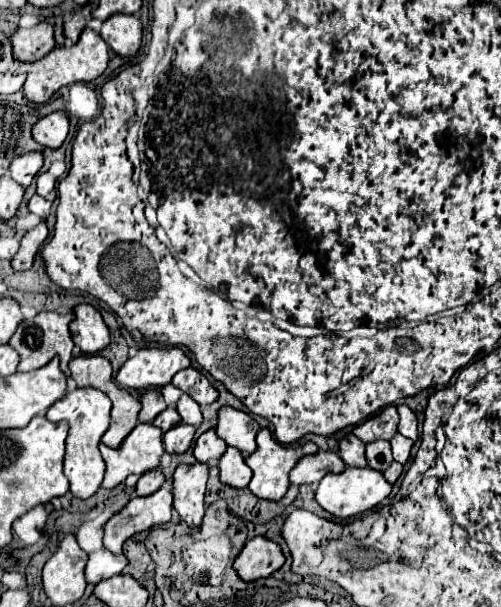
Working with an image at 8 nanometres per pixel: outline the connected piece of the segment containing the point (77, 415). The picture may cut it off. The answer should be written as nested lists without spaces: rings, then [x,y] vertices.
[[[92,387],[72,389],[64,399],[56,401],[48,411],[46,419],[50,421],[68,421],[68,439],[66,439],[66,457],[64,457],[64,475],[70,481],[70,493],[78,499],[92,497],[104,477],[104,461],[98,451],[100,437],[110,425],[110,399]]]

